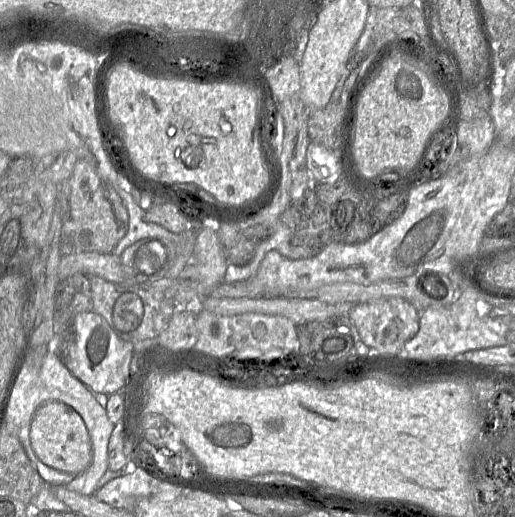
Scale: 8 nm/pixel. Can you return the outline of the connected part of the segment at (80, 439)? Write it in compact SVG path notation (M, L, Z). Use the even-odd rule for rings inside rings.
M59 401L41 404L33 416L30 443L36 456L47 466L71 474L80 474L92 460L92 445L81 416L70 406Z

